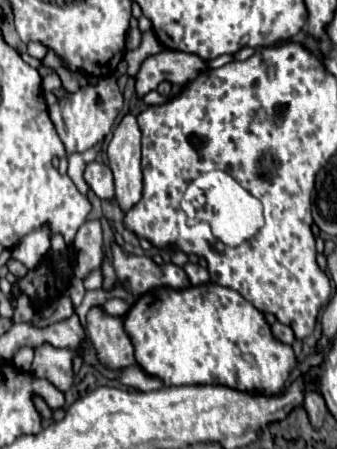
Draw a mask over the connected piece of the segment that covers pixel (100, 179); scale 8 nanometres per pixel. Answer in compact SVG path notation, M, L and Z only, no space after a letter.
M98 162L86 164L84 180L96 192L98 198L102 198L102 200L110 200L112 198L112 180L110 180L108 166L98 164Z

